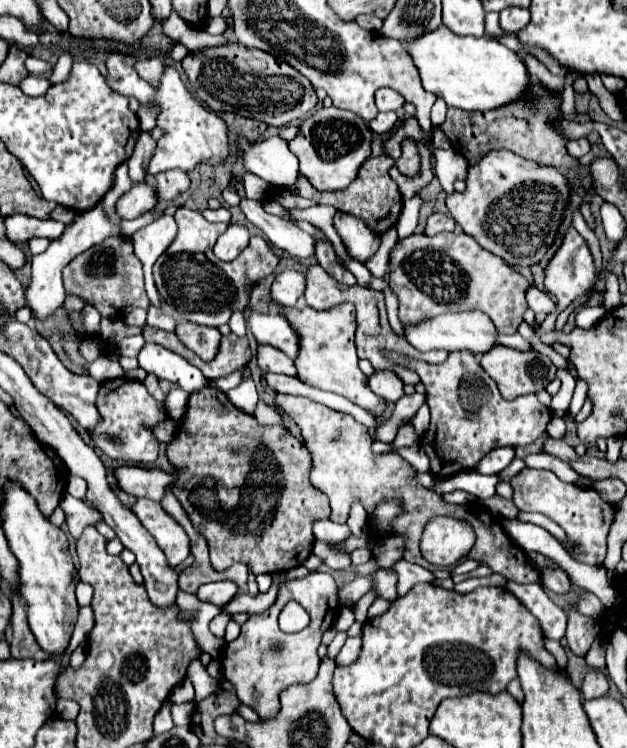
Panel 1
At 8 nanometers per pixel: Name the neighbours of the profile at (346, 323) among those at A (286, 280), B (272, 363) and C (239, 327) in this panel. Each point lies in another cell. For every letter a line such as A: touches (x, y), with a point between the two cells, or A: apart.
A: touches (285, 307)
B: touches (296, 368)
C: apart

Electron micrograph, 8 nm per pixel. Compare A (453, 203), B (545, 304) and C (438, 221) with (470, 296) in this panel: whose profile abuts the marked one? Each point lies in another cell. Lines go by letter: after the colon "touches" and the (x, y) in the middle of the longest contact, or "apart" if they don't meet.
A: touches (487, 249)
B: touches (525, 296)
C: touches (439, 232)

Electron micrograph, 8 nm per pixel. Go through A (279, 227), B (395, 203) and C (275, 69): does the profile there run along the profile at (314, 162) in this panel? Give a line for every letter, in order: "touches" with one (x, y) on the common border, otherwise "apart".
A: apart
B: touches (331, 190)
C: touches (308, 115)

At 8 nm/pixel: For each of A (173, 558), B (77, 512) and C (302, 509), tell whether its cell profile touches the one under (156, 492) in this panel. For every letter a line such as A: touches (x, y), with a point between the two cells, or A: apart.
A: touches (147, 497)
B: apart
C: touches (174, 481)

